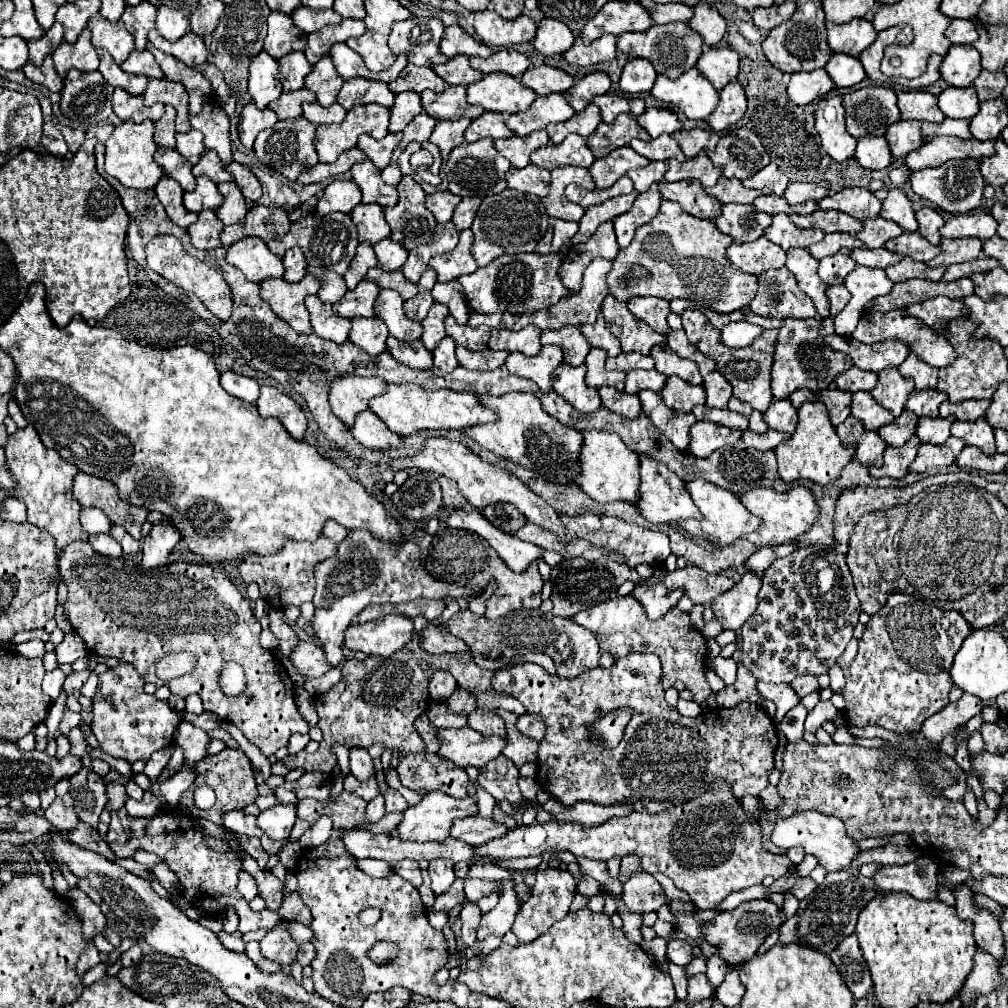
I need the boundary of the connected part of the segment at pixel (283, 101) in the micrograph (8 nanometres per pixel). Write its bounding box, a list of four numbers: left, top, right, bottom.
[269,88,315,120]

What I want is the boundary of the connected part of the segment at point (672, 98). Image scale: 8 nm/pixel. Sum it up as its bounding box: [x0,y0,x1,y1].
[651,68,719,120]

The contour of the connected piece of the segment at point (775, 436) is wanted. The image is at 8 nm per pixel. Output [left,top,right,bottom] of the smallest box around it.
[743,430,791,452]

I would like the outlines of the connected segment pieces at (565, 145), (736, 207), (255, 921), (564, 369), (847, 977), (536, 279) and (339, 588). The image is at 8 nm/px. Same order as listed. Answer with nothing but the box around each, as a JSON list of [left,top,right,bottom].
[[531,134,595,170],[715,204,773,244],[109,828,281,932],[551,362,601,414],[831,934,873,998],[459,254,573,314],[313,530,479,668]]

